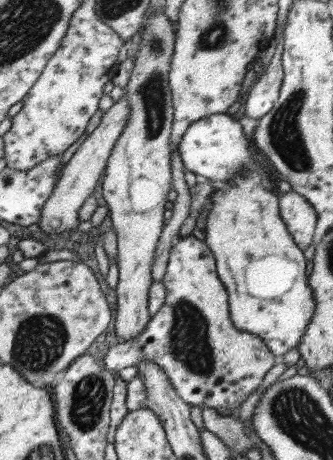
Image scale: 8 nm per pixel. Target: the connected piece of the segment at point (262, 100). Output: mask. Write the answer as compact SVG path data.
M285 24L275 28L273 36L276 41L275 53L267 69L256 79L256 82L251 86L251 90L249 90L244 117L261 119L273 109L279 99L284 77L282 67L284 28Z

